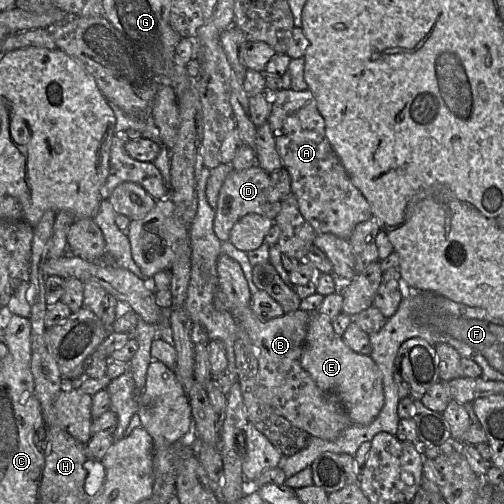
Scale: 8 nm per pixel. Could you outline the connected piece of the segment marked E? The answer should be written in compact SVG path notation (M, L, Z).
M318 311L310 312L301 366L321 390L337 396L353 425L369 425L384 404L382 374L369 355L359 354L346 345L335 333L331 322L328 316Z

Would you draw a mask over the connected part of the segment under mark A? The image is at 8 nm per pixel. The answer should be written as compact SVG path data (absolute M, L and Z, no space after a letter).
M282 89L272 94L271 103L272 110L268 123L274 135L282 165L290 175L291 194L296 197L302 216L313 227L316 234L330 233L349 240L356 225L370 219L372 211L365 197L351 182L328 141L325 122L318 111L313 94L308 89L304 91Z

